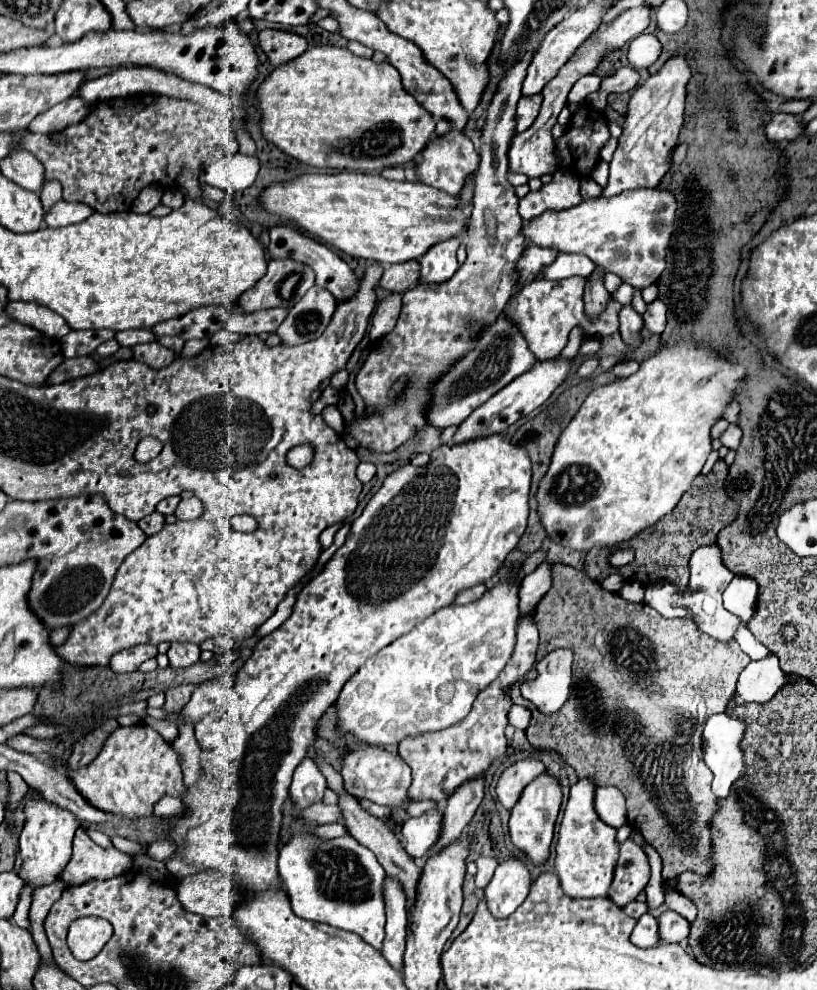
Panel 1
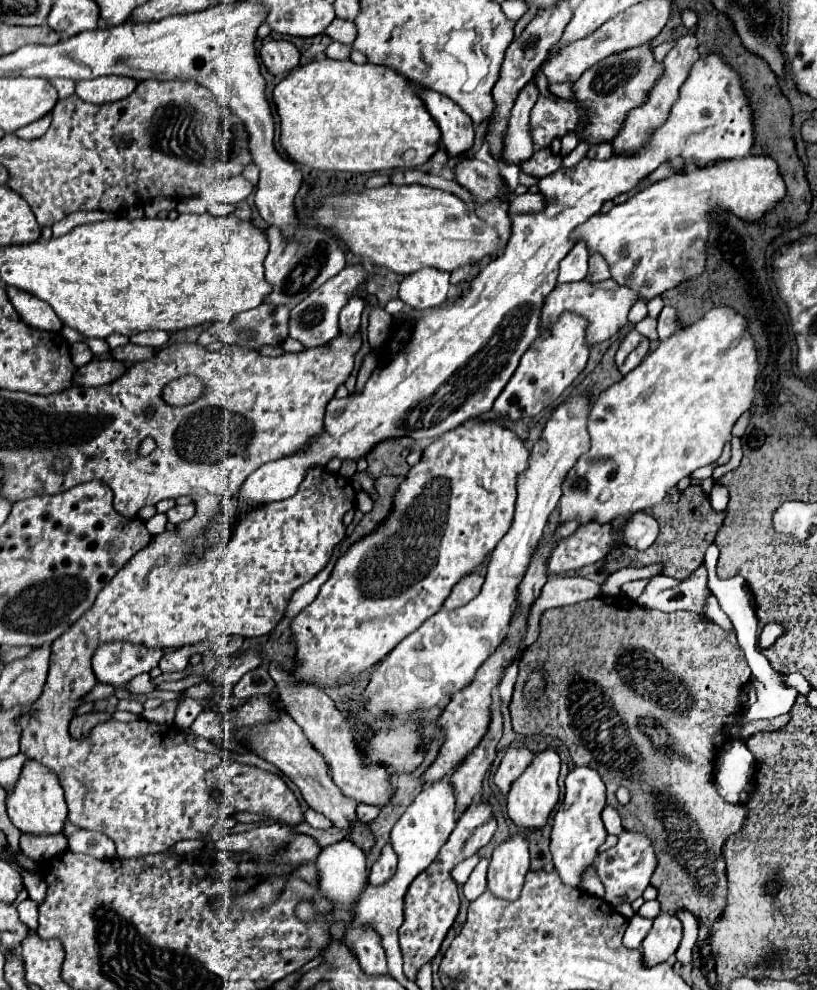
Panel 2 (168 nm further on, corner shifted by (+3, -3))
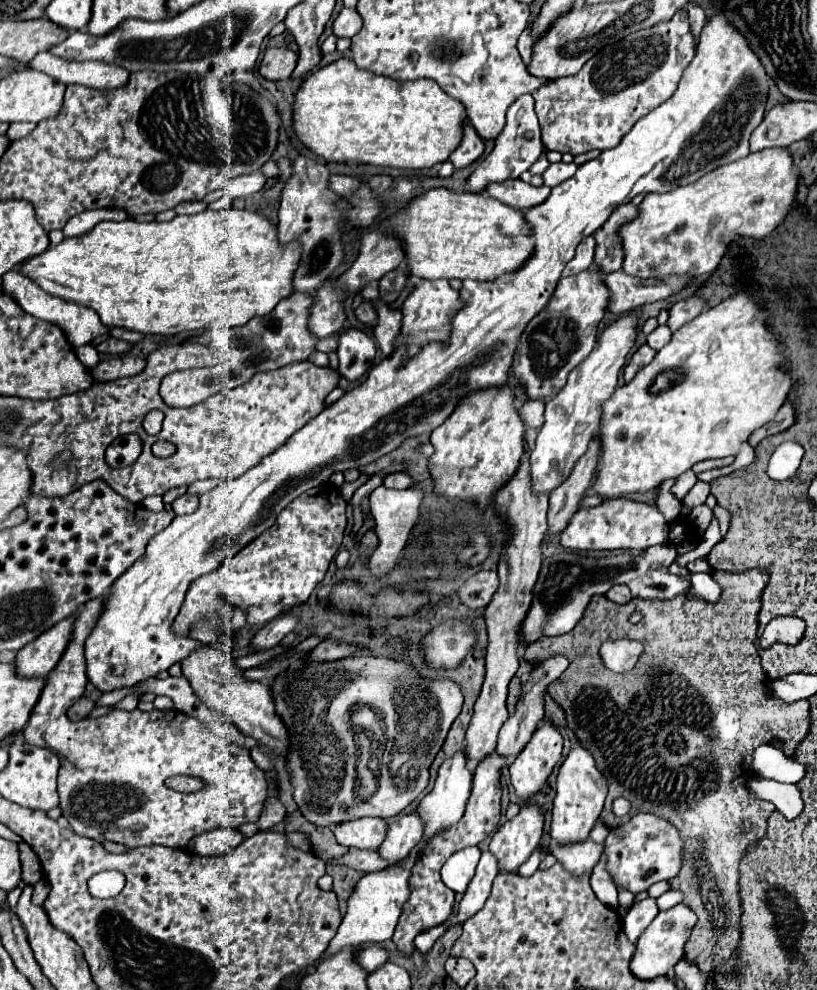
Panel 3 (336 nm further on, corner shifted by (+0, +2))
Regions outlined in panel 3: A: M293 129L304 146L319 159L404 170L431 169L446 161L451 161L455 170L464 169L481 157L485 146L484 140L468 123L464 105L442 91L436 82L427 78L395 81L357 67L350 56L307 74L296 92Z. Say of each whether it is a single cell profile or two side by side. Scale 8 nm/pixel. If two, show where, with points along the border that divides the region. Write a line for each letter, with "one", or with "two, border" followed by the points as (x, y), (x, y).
A: two, border (467, 122), (463, 127), (461, 140), (449, 155), (449, 160)

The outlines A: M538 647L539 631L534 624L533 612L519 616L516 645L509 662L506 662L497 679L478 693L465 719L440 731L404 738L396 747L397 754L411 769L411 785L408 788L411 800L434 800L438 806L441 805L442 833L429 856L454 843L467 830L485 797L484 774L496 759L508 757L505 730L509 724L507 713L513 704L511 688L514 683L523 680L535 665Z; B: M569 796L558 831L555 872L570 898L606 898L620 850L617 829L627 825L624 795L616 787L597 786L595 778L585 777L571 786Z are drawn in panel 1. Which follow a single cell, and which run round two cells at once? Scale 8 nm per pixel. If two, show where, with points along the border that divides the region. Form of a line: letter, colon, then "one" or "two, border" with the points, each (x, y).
A: two, border (483, 774), (465, 781), (441, 805)
B: two, border (597, 786), (594, 791), (593, 801), (595, 813), (604, 822), (616, 829)

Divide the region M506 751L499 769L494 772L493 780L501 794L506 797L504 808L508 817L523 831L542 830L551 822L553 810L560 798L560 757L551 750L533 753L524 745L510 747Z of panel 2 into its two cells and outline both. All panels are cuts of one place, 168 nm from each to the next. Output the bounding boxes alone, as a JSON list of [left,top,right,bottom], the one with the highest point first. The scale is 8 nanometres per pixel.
[[494,745,536,796],[504,750,560,831]]

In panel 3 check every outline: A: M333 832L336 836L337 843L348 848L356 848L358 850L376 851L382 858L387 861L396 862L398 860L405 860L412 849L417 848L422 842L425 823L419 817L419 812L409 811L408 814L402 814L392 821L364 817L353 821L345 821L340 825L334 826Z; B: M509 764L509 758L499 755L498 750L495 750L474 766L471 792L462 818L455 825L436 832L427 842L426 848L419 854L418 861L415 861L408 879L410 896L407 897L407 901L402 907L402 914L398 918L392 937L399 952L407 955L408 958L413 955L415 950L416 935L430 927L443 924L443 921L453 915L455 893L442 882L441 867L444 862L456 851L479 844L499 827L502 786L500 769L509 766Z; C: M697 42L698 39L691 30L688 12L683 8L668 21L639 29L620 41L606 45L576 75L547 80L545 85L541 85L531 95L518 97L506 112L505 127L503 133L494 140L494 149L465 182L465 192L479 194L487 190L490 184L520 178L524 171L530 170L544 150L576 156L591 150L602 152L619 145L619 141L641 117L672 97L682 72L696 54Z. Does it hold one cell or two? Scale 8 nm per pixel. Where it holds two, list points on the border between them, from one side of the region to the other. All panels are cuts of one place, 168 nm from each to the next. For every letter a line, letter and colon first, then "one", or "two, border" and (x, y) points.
A: two, border (391, 821), (385, 836), (378, 851)
B: one
C: two, border (529, 95), (533, 99), (533, 108), (539, 124), (540, 140), (545, 149)

